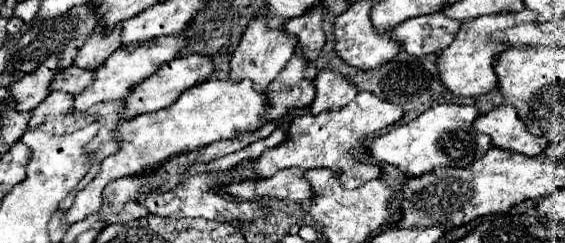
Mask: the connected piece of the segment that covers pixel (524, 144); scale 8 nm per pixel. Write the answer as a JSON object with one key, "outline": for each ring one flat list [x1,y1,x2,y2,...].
{"outline":[[498,106,484,116,474,120,474,128,490,136,492,146,500,150,512,150,524,156,538,156,544,152,548,142,544,138,532,136,524,130,524,124,518,120,512,106]]}

